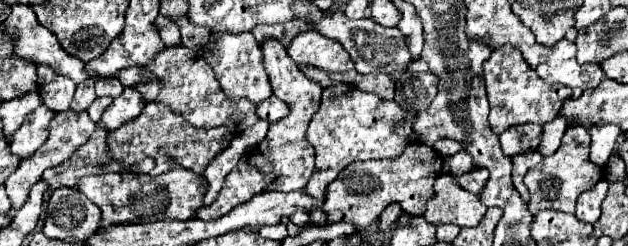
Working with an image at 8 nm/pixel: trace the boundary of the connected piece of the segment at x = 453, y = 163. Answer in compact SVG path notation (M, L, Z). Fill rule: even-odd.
M464 150L458 152L458 154L454 154L454 156L446 156L446 158L444 158L444 164L448 164L450 174L458 174L458 176L464 174L464 172L470 172L472 168L476 168L476 166L472 164L470 154L466 154Z

